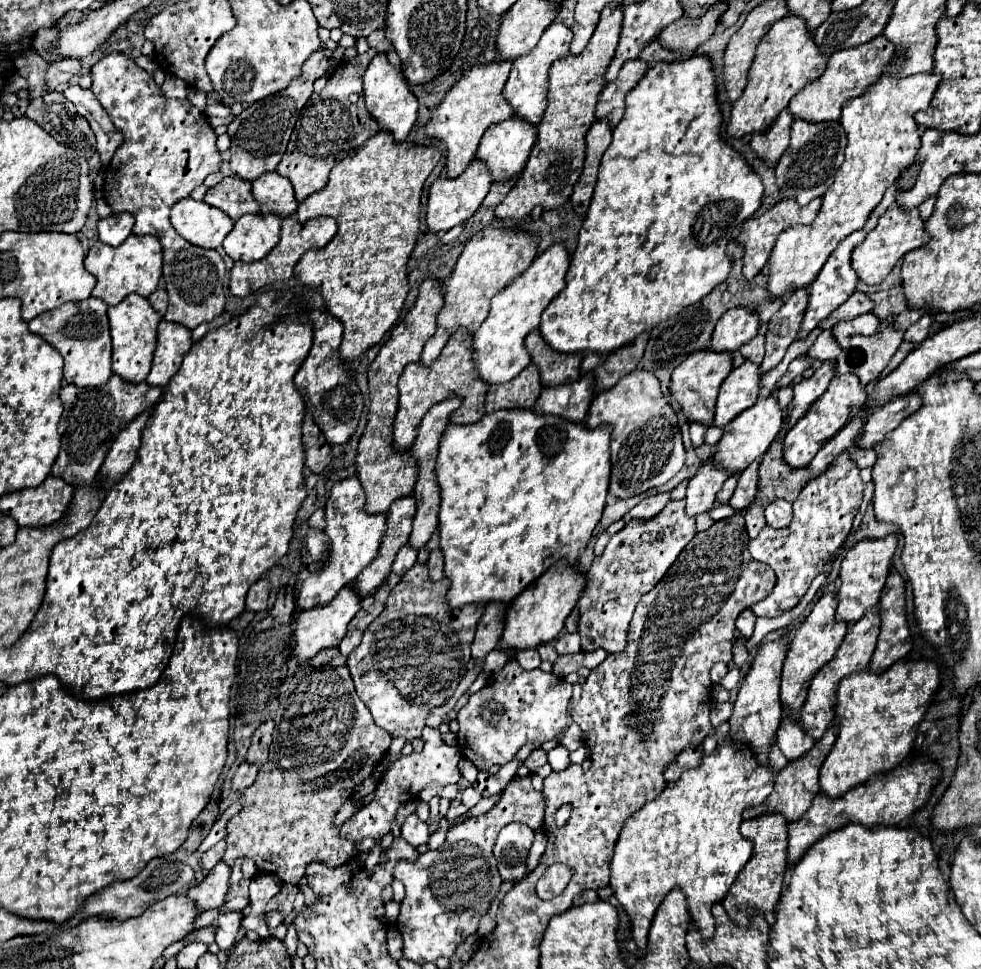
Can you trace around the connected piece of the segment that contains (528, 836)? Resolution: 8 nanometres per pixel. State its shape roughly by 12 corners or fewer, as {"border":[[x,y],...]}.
{"border":[[523,823],[501,829],[495,843],[503,881],[527,871],[533,829]]}

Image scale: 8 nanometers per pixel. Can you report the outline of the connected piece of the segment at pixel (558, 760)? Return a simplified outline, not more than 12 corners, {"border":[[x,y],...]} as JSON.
{"border":[[563,745],[551,749],[549,765],[561,771],[569,765],[569,751]]}

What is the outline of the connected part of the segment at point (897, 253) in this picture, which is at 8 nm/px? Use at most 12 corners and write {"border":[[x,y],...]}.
{"border":[[897,205],[853,249],[851,265],[879,285],[929,241],[919,211]]}

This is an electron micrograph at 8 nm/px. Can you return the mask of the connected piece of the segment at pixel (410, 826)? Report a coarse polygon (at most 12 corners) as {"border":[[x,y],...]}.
{"border":[[409,815],[401,827],[401,837],[409,845],[427,843],[429,825]]}

